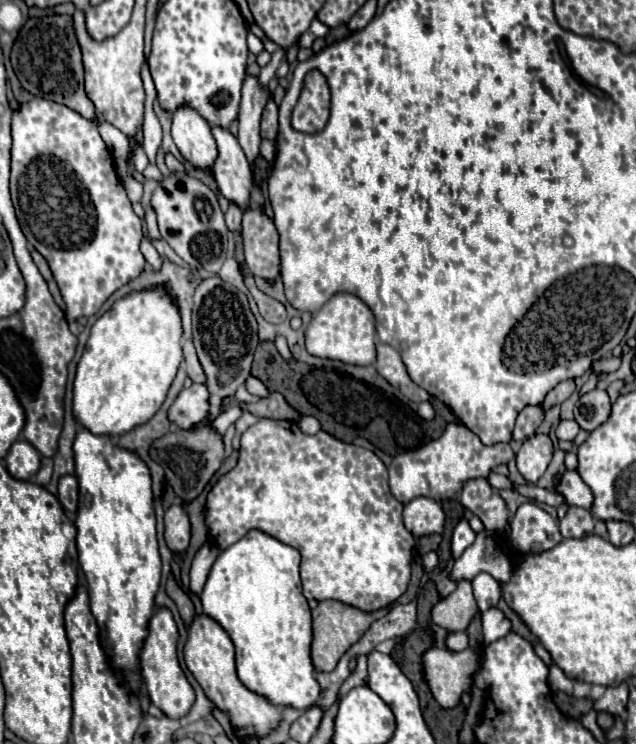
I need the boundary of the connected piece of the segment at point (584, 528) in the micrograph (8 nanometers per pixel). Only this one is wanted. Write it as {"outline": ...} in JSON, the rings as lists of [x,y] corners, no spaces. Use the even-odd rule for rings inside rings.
{"outline":[[[570,506],[566,516],[560,520],[560,532],[564,538],[582,538],[590,534],[592,528],[594,528],[594,522],[590,512],[578,506]]]}

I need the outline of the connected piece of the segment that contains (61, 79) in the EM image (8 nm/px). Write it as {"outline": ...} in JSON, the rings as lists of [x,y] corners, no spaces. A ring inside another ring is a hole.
{"outline":[[[50,14],[42,18],[28,18],[12,46],[10,60],[26,92],[36,98],[48,98],[64,104],[82,114],[84,118],[96,122],[96,108],[84,92],[84,66],[80,56],[80,44],[72,28],[72,16]]]}

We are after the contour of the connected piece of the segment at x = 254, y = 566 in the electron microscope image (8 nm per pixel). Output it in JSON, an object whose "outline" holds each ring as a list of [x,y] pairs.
{"outline":[[[250,530],[242,540],[218,554],[208,582],[200,594],[204,612],[212,616],[228,632],[236,648],[236,672],[240,682],[264,696],[270,704],[292,706],[298,710],[310,708],[320,698],[320,684],[316,680],[316,668],[310,658],[312,644],[312,616],[310,606],[302,594],[300,574],[300,552],[280,540],[260,532]]]}

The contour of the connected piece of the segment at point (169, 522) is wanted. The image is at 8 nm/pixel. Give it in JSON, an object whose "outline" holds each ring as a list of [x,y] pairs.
{"outline":[[[172,504],[166,510],[164,524],[166,524],[164,538],[166,538],[168,548],[172,552],[184,552],[190,544],[190,522],[188,522],[188,514],[184,512],[184,508],[178,504]]]}

